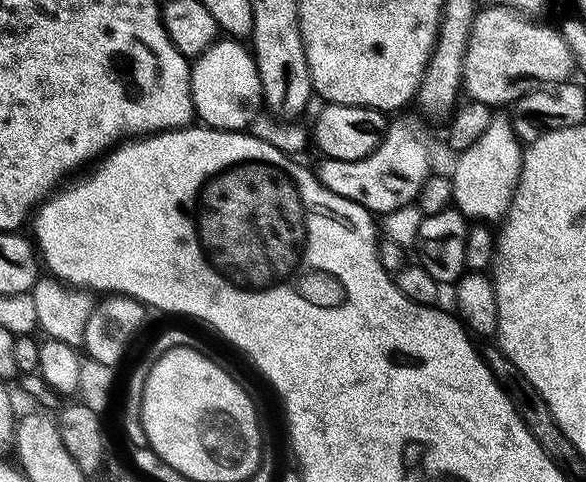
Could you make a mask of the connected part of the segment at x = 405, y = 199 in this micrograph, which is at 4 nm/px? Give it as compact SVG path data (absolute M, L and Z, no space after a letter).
M411 115L398 116L386 126L386 134L380 145L366 158L359 161L341 161L338 158L326 156L320 161L319 167L315 169L317 179L321 184L339 197L347 197L356 204L363 205L369 212L375 215L391 213L406 205L412 204L422 189L422 185L431 174L431 151L425 135L422 123Z

